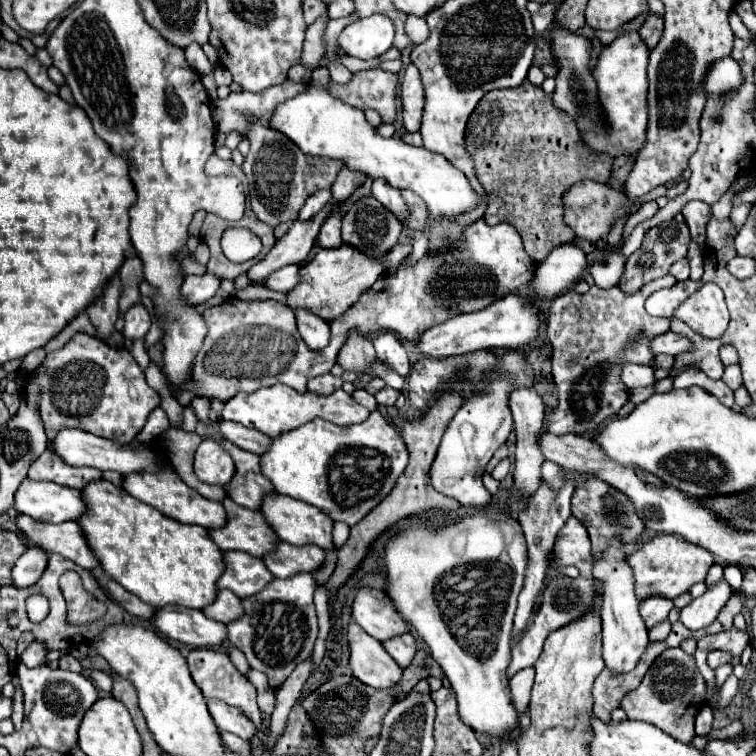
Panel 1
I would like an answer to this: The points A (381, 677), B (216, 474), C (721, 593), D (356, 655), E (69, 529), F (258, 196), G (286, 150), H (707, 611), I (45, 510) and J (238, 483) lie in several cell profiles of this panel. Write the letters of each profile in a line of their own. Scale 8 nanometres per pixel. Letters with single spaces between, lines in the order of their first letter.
A D
B
C H
E
F G
I
J

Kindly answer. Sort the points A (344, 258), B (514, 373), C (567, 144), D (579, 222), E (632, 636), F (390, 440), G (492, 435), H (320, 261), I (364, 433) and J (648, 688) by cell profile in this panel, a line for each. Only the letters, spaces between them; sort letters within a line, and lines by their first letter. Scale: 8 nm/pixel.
A H
B G
C
D
E
F I
J

